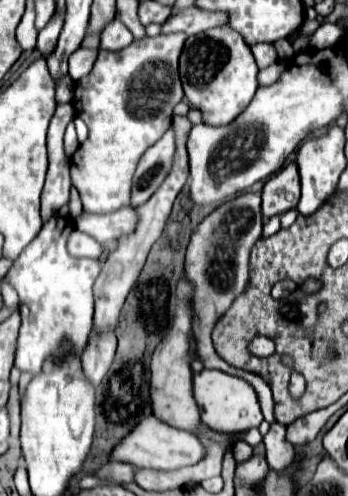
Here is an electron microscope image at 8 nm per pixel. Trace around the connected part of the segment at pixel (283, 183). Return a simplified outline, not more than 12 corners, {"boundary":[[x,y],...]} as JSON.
{"boundary":[[285,164],[263,186],[263,216],[299,202],[297,164]]}

